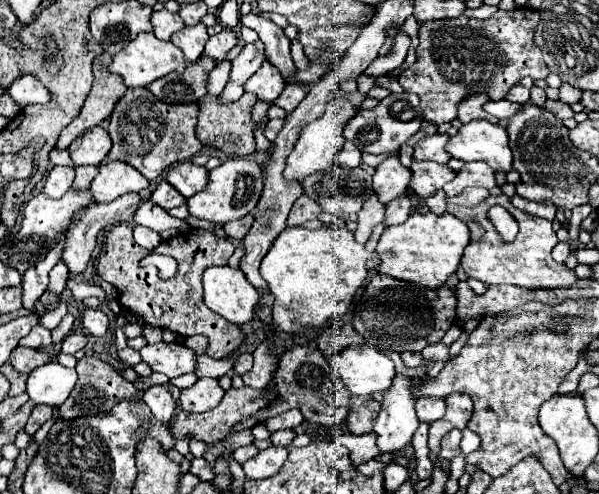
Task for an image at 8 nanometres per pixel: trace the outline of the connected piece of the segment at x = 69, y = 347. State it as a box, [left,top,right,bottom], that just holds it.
[62,331,88,355]

